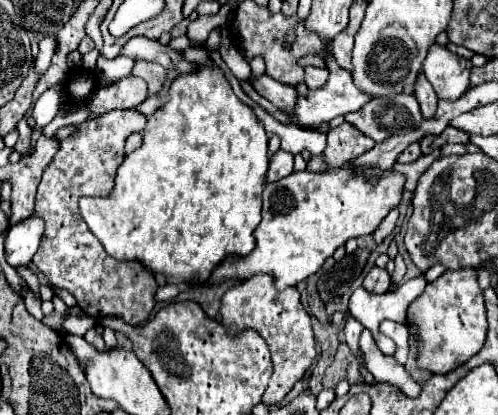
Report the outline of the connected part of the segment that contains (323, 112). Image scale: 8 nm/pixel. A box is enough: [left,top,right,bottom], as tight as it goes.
[295,44,371,128]

